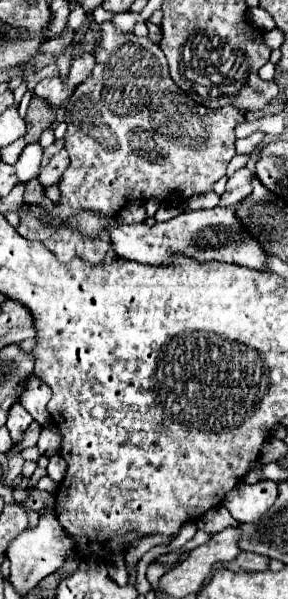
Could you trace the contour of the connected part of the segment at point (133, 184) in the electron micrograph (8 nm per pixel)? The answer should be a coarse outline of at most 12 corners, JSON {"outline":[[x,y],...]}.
{"outline":[[99,24],[53,210],[17,232],[97,266],[129,202],[213,192],[237,106],[197,104],[149,38]]}

